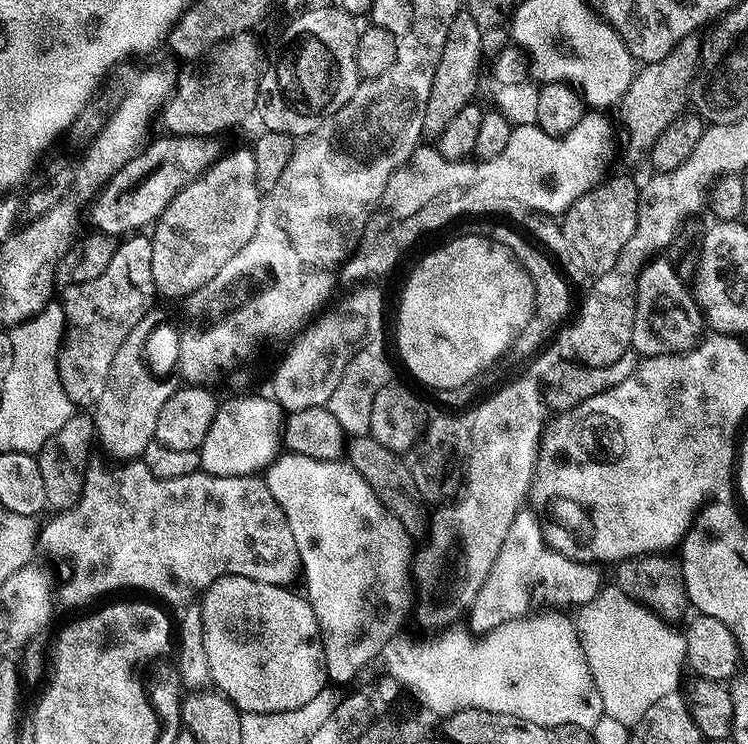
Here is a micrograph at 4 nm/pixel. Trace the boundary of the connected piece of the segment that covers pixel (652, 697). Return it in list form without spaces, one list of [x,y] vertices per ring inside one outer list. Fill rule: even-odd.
[[[619,586],[601,588],[600,595],[589,604],[583,605],[579,612],[578,629],[582,650],[585,651],[590,674],[593,675],[594,684],[601,695],[604,715],[629,726],[640,724],[642,718],[646,718],[650,706],[681,687],[680,675],[686,672],[688,659],[685,633],[681,629],[679,632],[676,629],[679,627],[673,626],[663,616],[657,616],[633,596],[626,595]]]

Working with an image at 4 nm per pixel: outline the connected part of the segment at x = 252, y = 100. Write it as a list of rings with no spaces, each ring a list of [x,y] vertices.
[[[248,34],[233,36],[203,61],[205,64],[201,72],[196,72],[193,76],[181,75],[177,79],[176,88],[162,109],[165,133],[212,138],[217,135],[215,132],[224,132],[255,113],[262,48],[260,52],[252,38]]]

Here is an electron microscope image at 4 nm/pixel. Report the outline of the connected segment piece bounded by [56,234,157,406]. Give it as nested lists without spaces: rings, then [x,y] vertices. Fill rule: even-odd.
[[[144,234],[129,235],[117,243],[114,258],[110,258],[106,271],[98,274],[98,278],[63,289],[64,297],[59,297],[58,303],[64,310],[66,339],[56,365],[62,390],[73,406],[95,405],[96,391],[107,379],[118,346],[138,326],[152,304],[152,296],[157,295],[150,270],[151,257],[151,239]]]

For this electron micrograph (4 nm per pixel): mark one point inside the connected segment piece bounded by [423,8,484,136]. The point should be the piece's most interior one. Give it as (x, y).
(455, 84)

